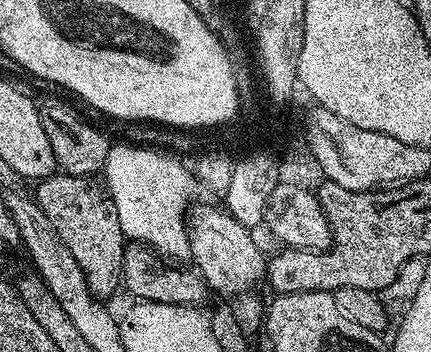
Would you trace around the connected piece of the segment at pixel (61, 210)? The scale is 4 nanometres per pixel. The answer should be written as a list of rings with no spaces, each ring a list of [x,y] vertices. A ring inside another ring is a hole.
[[[55,173],[41,180],[37,187],[36,198],[44,217],[48,217],[48,221],[52,221],[52,229],[56,229],[60,241],[64,241],[64,245],[68,245],[68,249],[72,249],[72,257],[76,257],[76,261],[80,261],[80,269],[84,269],[84,277],[88,281],[90,292],[99,300],[109,300],[109,295],[114,290],[119,290],[122,281],[122,262],[128,240],[120,229],[120,217],[116,213],[116,205],[112,201],[105,182],[84,175]]]

